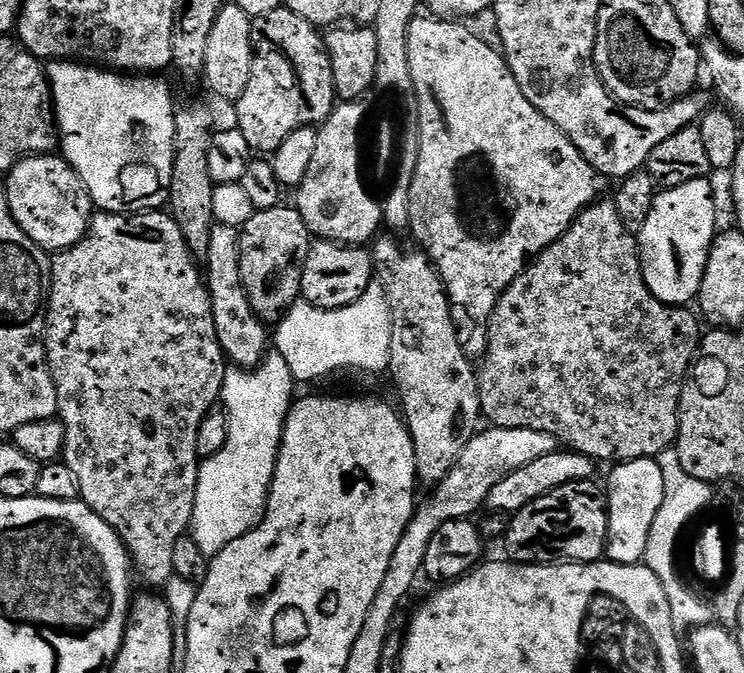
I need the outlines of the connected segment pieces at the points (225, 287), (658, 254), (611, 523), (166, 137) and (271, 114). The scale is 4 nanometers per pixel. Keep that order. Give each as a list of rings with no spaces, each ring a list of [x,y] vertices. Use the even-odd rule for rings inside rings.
[[[213,223],[206,263],[206,283],[214,314],[214,330],[218,330],[218,342],[227,363],[238,368],[256,368],[270,351],[270,328],[258,318],[258,314],[254,314],[242,286],[240,233],[237,229]]]
[[[705,178],[663,189],[655,197],[649,217],[638,233],[640,265],[646,286],[654,298],[667,304],[688,306],[700,295],[708,255],[718,235],[710,181]]]
[[[659,459],[626,460],[615,465],[616,468],[608,476],[606,483],[606,499],[608,502],[608,547],[606,556],[614,564],[638,564],[646,554],[646,542],[650,542],[650,526],[654,526],[654,518],[658,518],[658,510],[662,510],[664,483]]]
[[[54,60],[47,65],[48,80],[52,83],[52,107],[56,114],[58,144],[62,155],[73,170],[82,178],[86,190],[90,194],[93,205],[101,212],[113,214],[139,214],[149,210],[160,210],[167,205],[170,182],[174,174],[174,130],[176,129],[177,101],[172,101],[172,92],[168,84],[156,74],[121,74],[116,70],[105,70],[88,62],[75,60]]]
[[[289,8],[270,10],[270,14],[262,14],[252,21],[252,51],[256,53],[252,63],[250,83],[246,90],[235,101],[235,127],[239,128],[242,138],[252,147],[253,153],[271,154],[275,152],[294,130],[311,128],[324,123],[324,119],[337,107],[338,101],[334,90],[334,74],[330,66],[330,58],[324,49],[324,37],[317,25],[306,22]]]

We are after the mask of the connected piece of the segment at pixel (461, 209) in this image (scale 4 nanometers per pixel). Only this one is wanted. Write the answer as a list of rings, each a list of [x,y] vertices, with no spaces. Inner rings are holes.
[[[417,14],[410,22],[412,86],[418,96],[420,92],[421,105],[436,104],[448,135],[448,149],[441,156],[421,155],[414,182],[410,182],[408,228],[438,270],[453,309],[468,312],[468,325],[462,328],[464,352],[469,358],[480,358],[486,350],[488,320],[498,298],[533,258],[562,238],[582,209],[596,203],[601,181],[578,146],[522,94],[503,55],[466,25],[431,14]]]

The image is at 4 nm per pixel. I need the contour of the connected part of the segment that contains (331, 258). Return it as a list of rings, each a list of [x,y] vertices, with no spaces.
[[[316,238],[306,254],[306,266],[302,266],[300,294],[305,304],[313,304],[322,310],[338,310],[358,302],[373,282],[372,254],[367,247]]]

